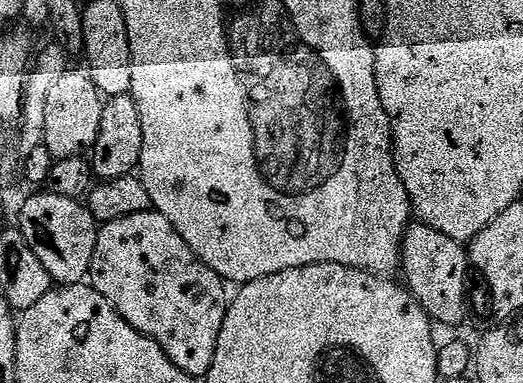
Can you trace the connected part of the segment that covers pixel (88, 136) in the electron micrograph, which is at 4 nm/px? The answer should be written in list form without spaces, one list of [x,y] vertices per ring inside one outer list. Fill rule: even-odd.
[[[74,67],[68,68],[66,73],[61,75],[61,79],[55,82],[49,90],[45,110],[45,133],[43,144],[46,145],[52,157],[56,161],[61,159],[73,159],[90,154],[97,143],[97,135],[101,135],[101,115],[103,114],[104,98],[99,89],[93,83],[90,72]]]

